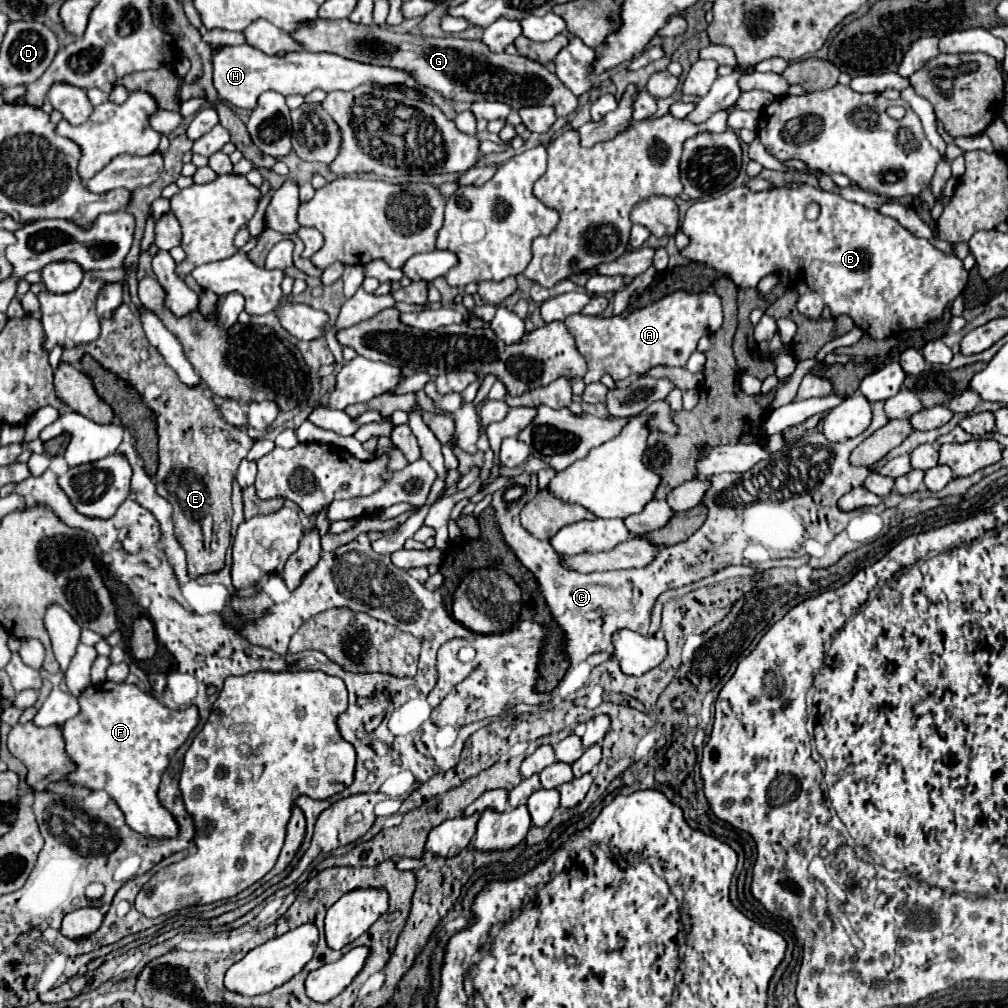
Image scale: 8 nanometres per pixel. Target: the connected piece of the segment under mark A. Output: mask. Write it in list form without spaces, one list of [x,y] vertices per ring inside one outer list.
[[[680,290],[648,304],[642,310],[632,312],[626,318],[572,314],[564,324],[576,338],[576,346],[588,362],[588,374],[584,382],[590,384],[598,382],[602,374],[610,374],[614,380],[624,380],[632,374],[642,376],[654,366],[686,366],[690,354],[696,352],[698,340],[720,330],[722,322],[722,302],[718,294],[692,294]]]

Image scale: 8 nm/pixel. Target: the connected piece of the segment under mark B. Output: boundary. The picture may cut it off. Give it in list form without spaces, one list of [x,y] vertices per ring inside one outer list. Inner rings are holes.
[[[808,184],[776,188],[770,192],[750,192],[746,186],[738,186],[718,198],[694,202],[684,216],[682,232],[690,238],[688,246],[680,250],[684,258],[730,274],[740,288],[756,288],[764,276],[782,268],[790,274],[790,280],[800,294],[800,314],[820,318],[822,306],[828,306],[832,316],[850,316],[858,328],[876,340],[890,338],[902,330],[920,328],[928,320],[938,320],[946,306],[962,294],[968,282],[968,272],[958,256],[944,254],[928,240],[914,236],[894,218],[882,216],[878,210],[868,210],[834,192],[816,190]],[[810,202],[820,204],[820,216],[816,220],[806,220],[804,210]]]

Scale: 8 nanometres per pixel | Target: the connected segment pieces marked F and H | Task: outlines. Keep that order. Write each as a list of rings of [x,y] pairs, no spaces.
[[[126,682],[92,684],[78,696],[78,702],[82,718],[94,724],[62,726],[66,754],[76,764],[76,770],[64,780],[70,786],[106,790],[122,810],[126,824],[142,836],[178,836],[178,822],[160,804],[158,786],[170,758],[198,724],[198,708],[188,706],[182,710],[170,710],[154,696]]]
[[[242,44],[242,46],[224,46],[214,54],[214,88],[218,90],[222,100],[244,110],[254,110],[258,106],[258,96],[266,90],[274,90],[284,96],[290,96],[290,94],[306,96],[316,88],[324,92],[354,90],[356,86],[366,82],[374,82],[382,86],[406,84],[412,88],[420,88],[402,70],[368,66],[368,64],[340,58],[338,54],[326,54],[326,52],[312,54],[302,50],[302,52],[288,52],[286,56],[268,56],[268,54],[260,54],[260,50],[248,44]]]

